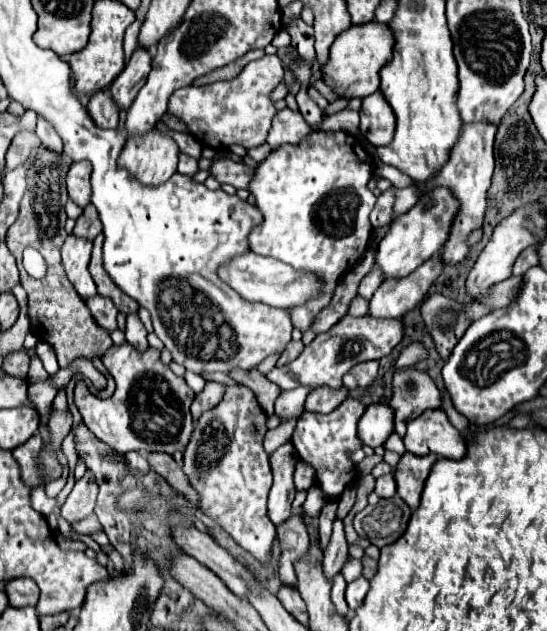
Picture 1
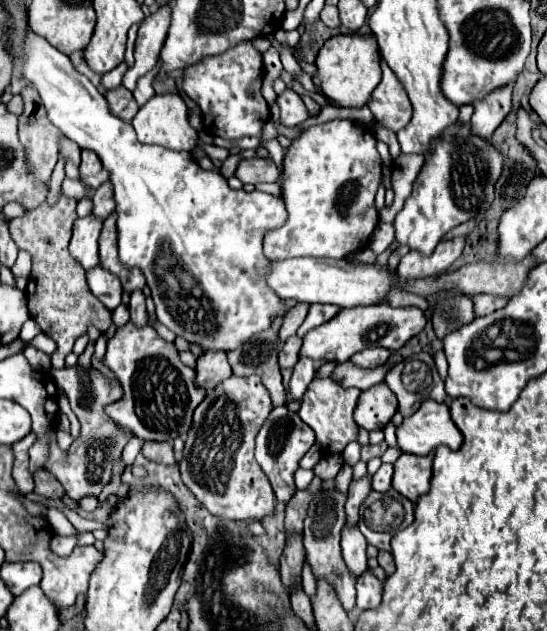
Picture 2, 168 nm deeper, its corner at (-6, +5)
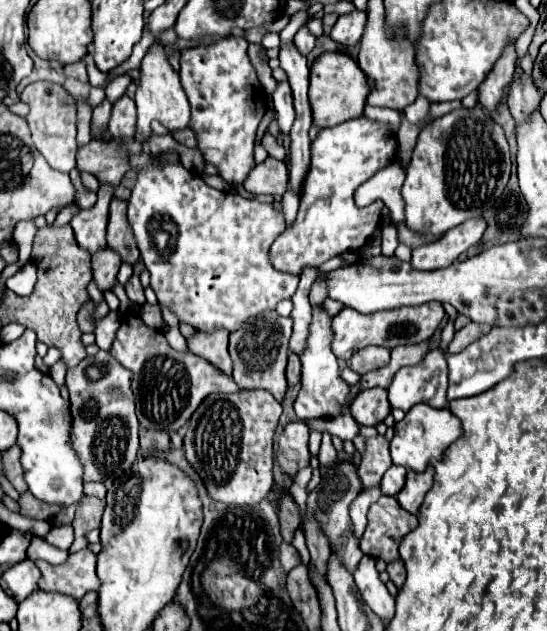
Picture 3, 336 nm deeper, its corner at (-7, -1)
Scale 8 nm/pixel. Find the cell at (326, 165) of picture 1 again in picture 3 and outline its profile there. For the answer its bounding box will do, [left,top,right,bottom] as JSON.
[270,117,396,275]

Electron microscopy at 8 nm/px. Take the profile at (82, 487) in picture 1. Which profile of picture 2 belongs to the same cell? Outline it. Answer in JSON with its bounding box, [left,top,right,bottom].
[47,365,135,501]

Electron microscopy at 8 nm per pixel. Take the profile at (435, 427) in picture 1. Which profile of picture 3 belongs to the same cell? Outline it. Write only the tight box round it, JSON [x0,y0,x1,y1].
[390,403,462,471]

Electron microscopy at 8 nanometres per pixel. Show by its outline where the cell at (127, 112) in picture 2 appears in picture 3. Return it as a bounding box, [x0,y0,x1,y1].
[108,95,136,139]

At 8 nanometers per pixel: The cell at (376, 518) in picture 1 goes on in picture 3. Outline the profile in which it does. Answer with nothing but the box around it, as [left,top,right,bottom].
[360,496,416,559]

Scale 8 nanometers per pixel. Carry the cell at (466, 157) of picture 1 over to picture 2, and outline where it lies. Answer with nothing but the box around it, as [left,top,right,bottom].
[471,85,513,139]

